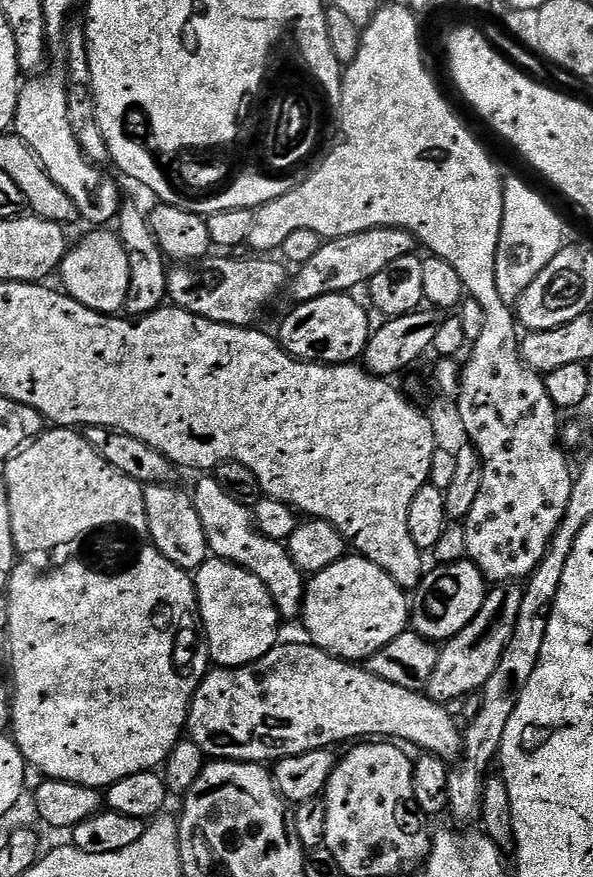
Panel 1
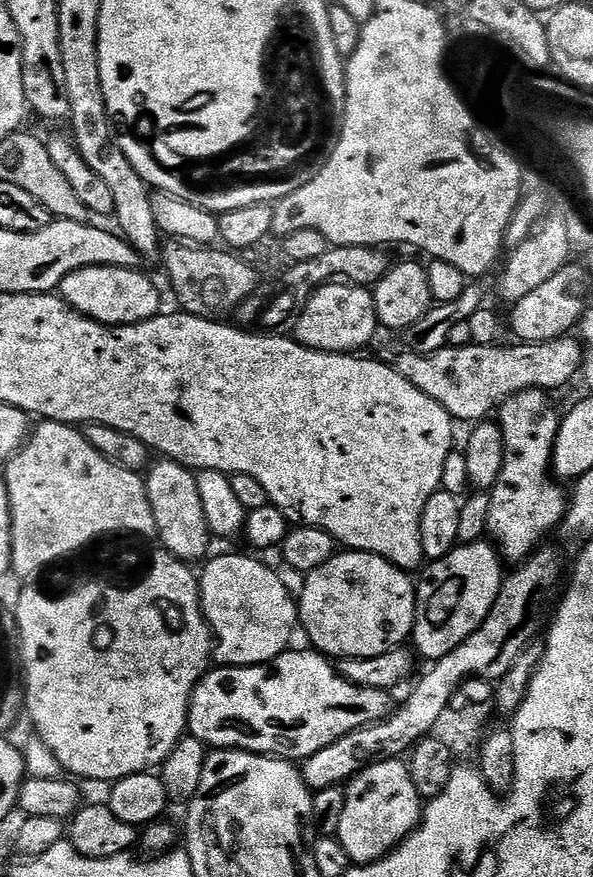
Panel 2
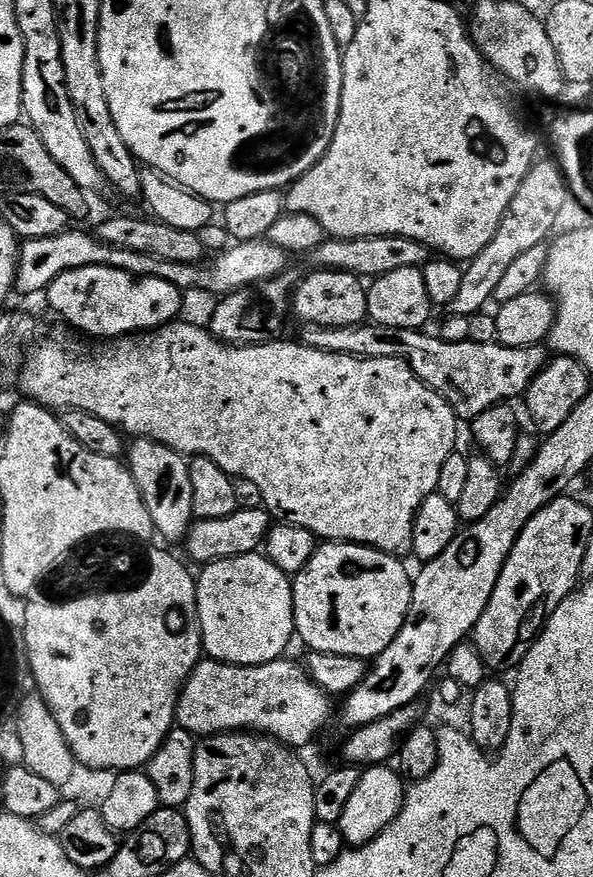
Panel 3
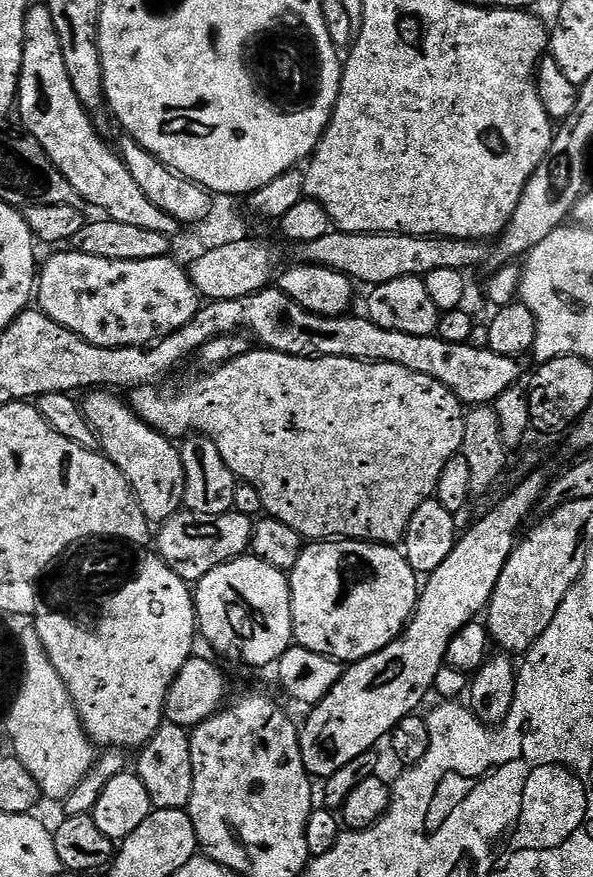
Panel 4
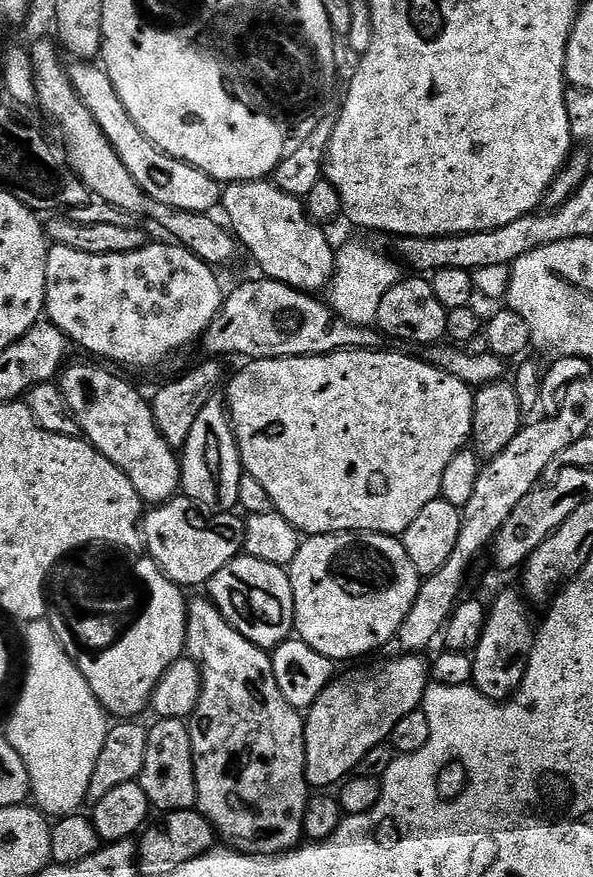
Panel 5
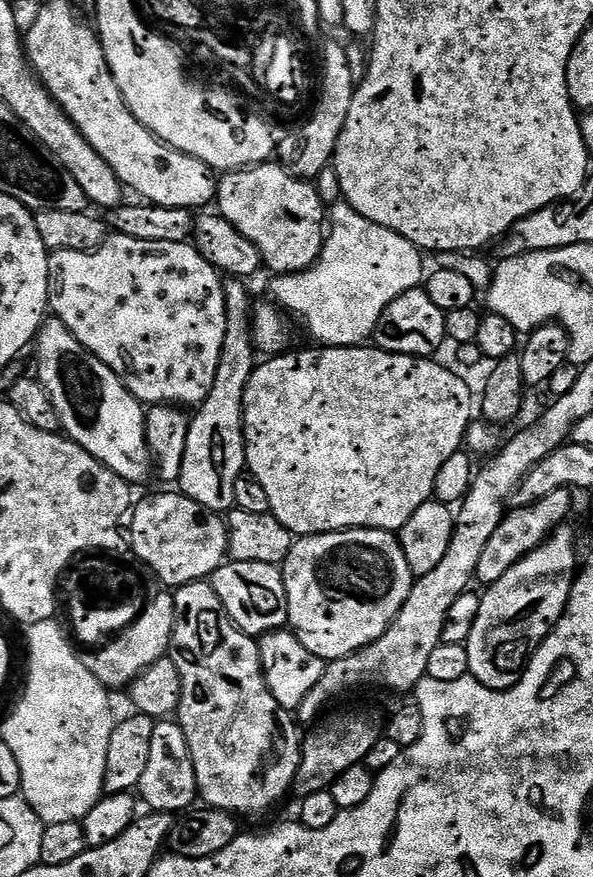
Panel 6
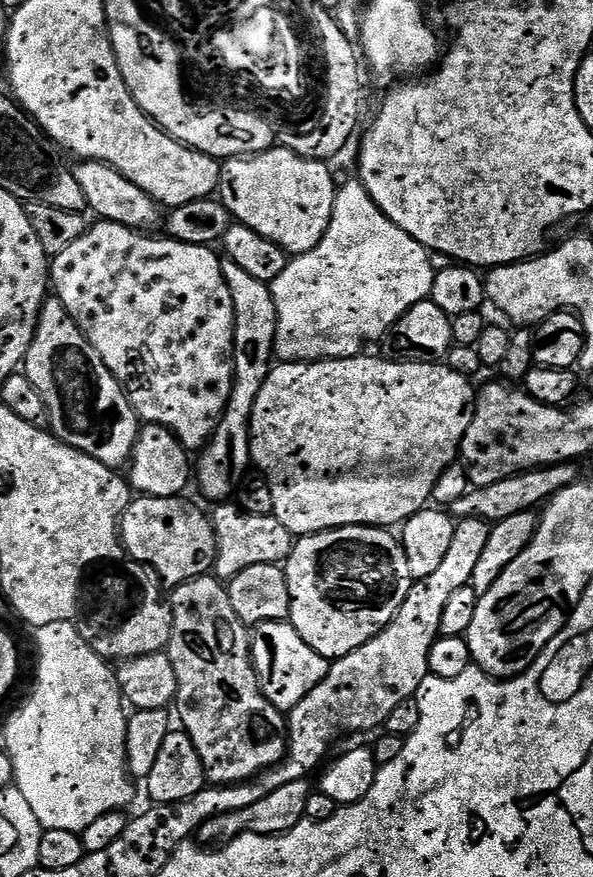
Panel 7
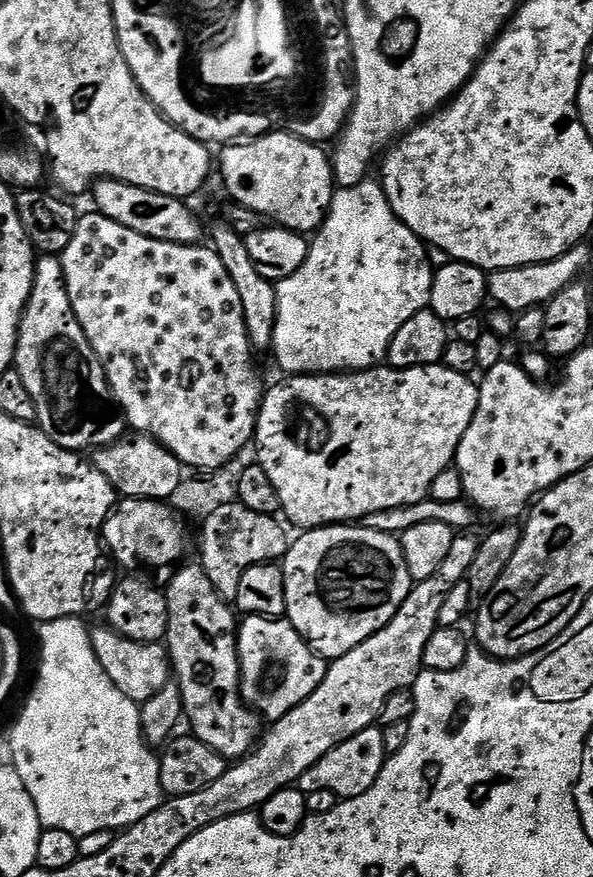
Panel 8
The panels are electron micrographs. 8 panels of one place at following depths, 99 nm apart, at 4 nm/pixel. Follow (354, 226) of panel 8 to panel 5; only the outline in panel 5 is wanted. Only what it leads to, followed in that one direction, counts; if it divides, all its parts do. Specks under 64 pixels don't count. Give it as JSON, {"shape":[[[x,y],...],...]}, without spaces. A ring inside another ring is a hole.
{"shape":[[[344,244],[341,248],[339,245],[336,252],[336,269],[332,271],[332,278],[326,289],[328,307],[333,308],[346,322],[371,325],[376,319],[376,310],[382,294],[402,278],[402,272],[396,269],[397,261],[392,260],[379,256],[368,244]]]}

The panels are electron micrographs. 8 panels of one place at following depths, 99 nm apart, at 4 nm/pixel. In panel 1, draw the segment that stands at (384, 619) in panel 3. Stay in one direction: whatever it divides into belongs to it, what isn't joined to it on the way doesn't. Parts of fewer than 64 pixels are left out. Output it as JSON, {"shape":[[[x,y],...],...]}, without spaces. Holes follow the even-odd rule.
{"shape":[[[359,554],[345,555],[343,560],[334,562],[330,566],[326,566],[326,570],[315,573],[307,581],[304,590],[304,606],[302,609],[302,621],[304,620],[304,628],[308,631],[307,639],[316,647],[324,652],[330,653],[332,656],[339,656],[340,659],[349,662],[364,662],[369,656],[372,656],[378,650],[382,650],[382,646],[386,646],[390,642],[394,642],[394,638],[398,638],[398,634],[406,631],[410,624],[410,596],[405,589],[398,586],[398,582],[394,582],[394,578],[390,578],[390,574],[386,574],[386,570],[382,570],[382,566],[378,566],[374,562],[370,562],[365,556]]]}

